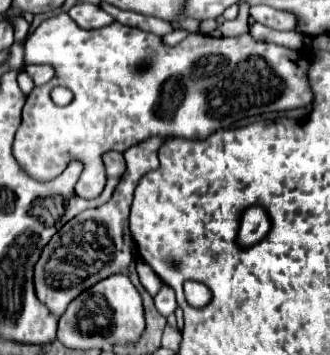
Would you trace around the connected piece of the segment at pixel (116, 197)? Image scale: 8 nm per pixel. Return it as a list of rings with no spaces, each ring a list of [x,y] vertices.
[[[153,137],[125,151],[123,155],[127,161],[127,171],[123,173],[109,203],[97,209],[87,209],[81,215],[73,217],[43,247],[41,257],[35,263],[33,283],[35,283],[37,299],[43,305],[51,307],[51,313],[63,315],[67,305],[79,293],[83,293],[87,287],[93,287],[95,283],[99,283],[101,279],[113,273],[125,271],[125,267],[133,261],[131,235],[129,235],[129,211],[133,203],[133,191],[145,173],[159,167],[157,151],[165,143],[165,139],[167,137]]]

